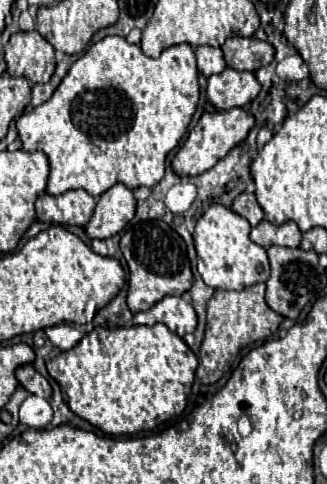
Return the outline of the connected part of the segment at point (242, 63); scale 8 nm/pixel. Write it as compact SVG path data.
M243 36L227 38L221 50L227 66L249 72L255 72L257 68L271 64L275 56L275 48L269 42L261 42L257 38L243 38Z

